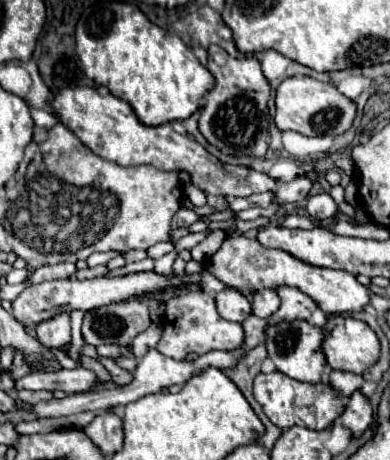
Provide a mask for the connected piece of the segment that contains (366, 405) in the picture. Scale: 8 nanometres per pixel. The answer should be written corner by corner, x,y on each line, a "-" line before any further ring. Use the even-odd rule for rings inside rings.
355,390
349,396
345,410
341,414
341,420
343,420
343,426
353,432
353,436
359,436
369,428
369,424
373,422
373,408
369,398
365,398
361,390

